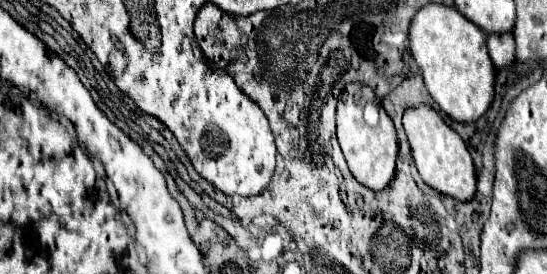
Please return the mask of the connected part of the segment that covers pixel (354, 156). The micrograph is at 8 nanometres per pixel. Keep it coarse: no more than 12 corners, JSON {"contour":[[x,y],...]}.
{"contour":[[355,82],[337,102],[337,138],[351,174],[379,192],[395,174],[399,142],[383,106]]}

